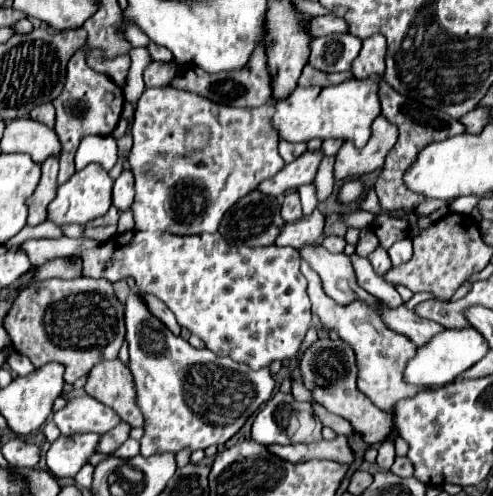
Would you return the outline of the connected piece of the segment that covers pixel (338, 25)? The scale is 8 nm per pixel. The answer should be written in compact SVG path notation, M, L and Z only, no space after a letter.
M316 16L310 24L308 24L308 30L312 36L328 36L328 34L348 34L348 24L346 20L342 20L340 16Z

